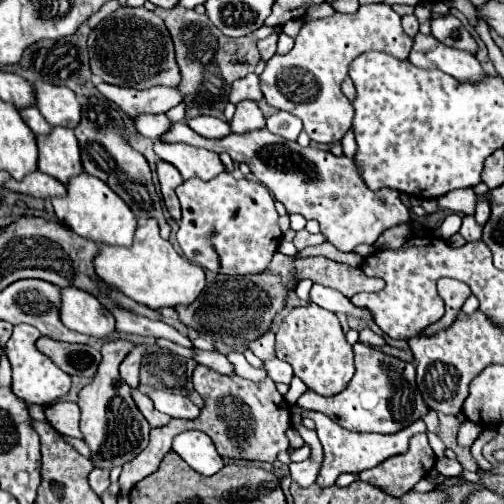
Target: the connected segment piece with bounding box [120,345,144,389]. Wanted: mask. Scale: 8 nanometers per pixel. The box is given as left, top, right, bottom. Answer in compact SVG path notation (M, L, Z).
M140 345L138 347L134 347L128 355L126 355L126 359L122 361L122 365L120 365L120 375L122 375L122 379L130 385L130 387L138 387L138 369L140 369L140 363L142 363L142 355L144 353L140 353Z

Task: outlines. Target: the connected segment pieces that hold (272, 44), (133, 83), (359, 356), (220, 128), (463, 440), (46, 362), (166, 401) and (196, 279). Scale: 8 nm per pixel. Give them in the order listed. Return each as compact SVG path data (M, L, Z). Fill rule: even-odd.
M272 33L270 37L258 41L258 49L260 49L260 55L264 61L268 61L276 53L276 41L278 41L278 33Z
M120 7L108 15L88 37L90 69L102 81L122 87L148 89L154 85L178 87L180 73L174 61L174 45L164 21L146 7Z
M364 343L354 345L354 357L356 357L356 373L344 391L332 397L324 397L316 395L312 389L306 389L306 393L300 395L296 403L304 409L326 413L332 421L340 423L348 431L396 433L422 417L422 395L414 381L416 369L412 363L390 357ZM364 391L368 391L368 403Z
M194 117L190 121L186 121L186 125L190 125L196 133L200 133L202 137L208 139L220 139L224 135L230 135L230 123L216 119L216 117Z
M465 420L458 432L458 443L463 447L471 446L477 439L480 432L483 430L482 425L472 423L471 421Z
M16 325L14 327L14 333L6 345L6 351L8 351L8 359L12 363L12 389L18 397L22 397L26 403L34 405L34 403L40 403L40 405L50 405L52 401L64 397L70 387L72 387L72 379L68 373L60 371L52 359L48 359L46 355L42 355L36 347L34 347L34 339L40 337L40 331L36 331L36 327L32 325Z
M150 391L150 399L154 401L154 407L170 417L180 417L180 419L196 419L200 415L200 409L182 395L166 393L166 391Z
M146 219L138 225L132 247L108 247L102 245L98 257L94 259L96 273L112 287L120 289L126 297L150 307L174 307L174 305L188 305L192 303L206 285L204 269L190 263L188 259L180 257L170 241L160 237L160 227L156 219Z

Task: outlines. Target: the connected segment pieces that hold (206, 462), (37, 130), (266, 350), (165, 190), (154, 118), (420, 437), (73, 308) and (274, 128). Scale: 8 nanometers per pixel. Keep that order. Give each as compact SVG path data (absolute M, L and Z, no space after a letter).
M184 431L174 439L174 451L200 475L218 473L224 467L222 457L216 453L212 439L202 431Z
M28 107L20 111L22 119L26 121L26 125L32 129L34 135L48 135L48 131L52 131L50 123L40 115L40 111L36 107Z
M268 331L266 335L262 335L262 337L256 339L254 343L250 343L248 349L250 349L256 357L260 357L262 361L274 359L274 357L276 357L276 351L274 351L274 333Z
M164 161L156 163L156 171L158 171L164 203L166 203L168 211L170 211L170 215L178 221L180 219L180 203L178 203L178 197L176 197L174 189L182 183L182 175L178 173L176 167L172 167L170 163L164 163Z
M136 115L136 129L150 139L158 139L158 135L166 133L168 127L172 125L166 115Z
M418 433L410 439L410 449L404 455L392 457L396 463L390 467L390 459L380 467L372 467L362 471L358 477L370 485L380 487L390 495L404 495L404 491L412 489L428 471L434 467L436 455L428 443L426 433Z
M76 287L62 289L60 319L68 329L92 339L106 339L116 331L114 315L94 295Z
M278 111L272 117L268 117L266 119L266 127L274 135L280 135L280 137L292 139L292 141L296 141L300 131L302 131L300 119L296 115L292 115L292 113L286 113L286 111Z

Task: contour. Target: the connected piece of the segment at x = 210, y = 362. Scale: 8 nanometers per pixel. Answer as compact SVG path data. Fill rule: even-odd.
M196 349L196 357L194 357L200 365L206 365L212 371L218 371L222 375L232 375L234 373L234 365L226 359L226 355L218 353L218 351L202 351Z

